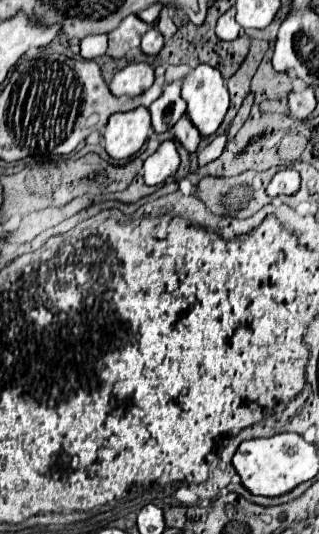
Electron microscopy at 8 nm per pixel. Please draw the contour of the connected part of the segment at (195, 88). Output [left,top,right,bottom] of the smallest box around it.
[181,63,229,135]

